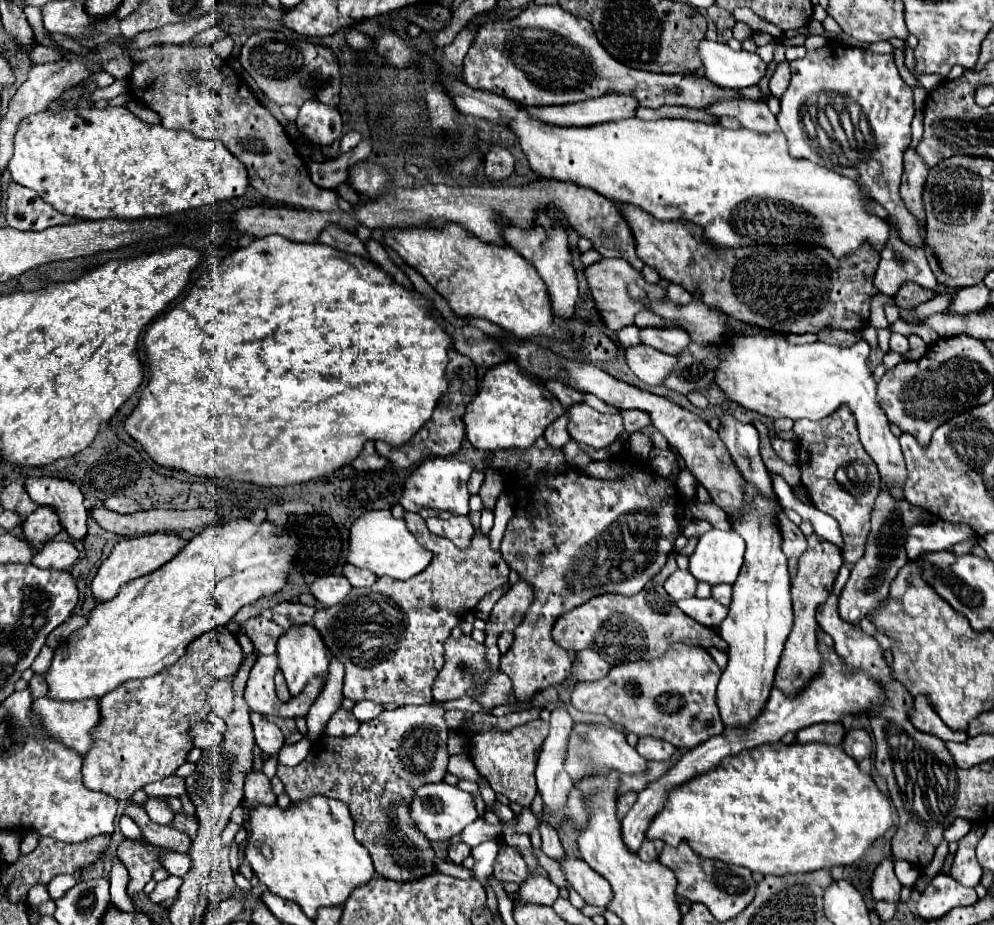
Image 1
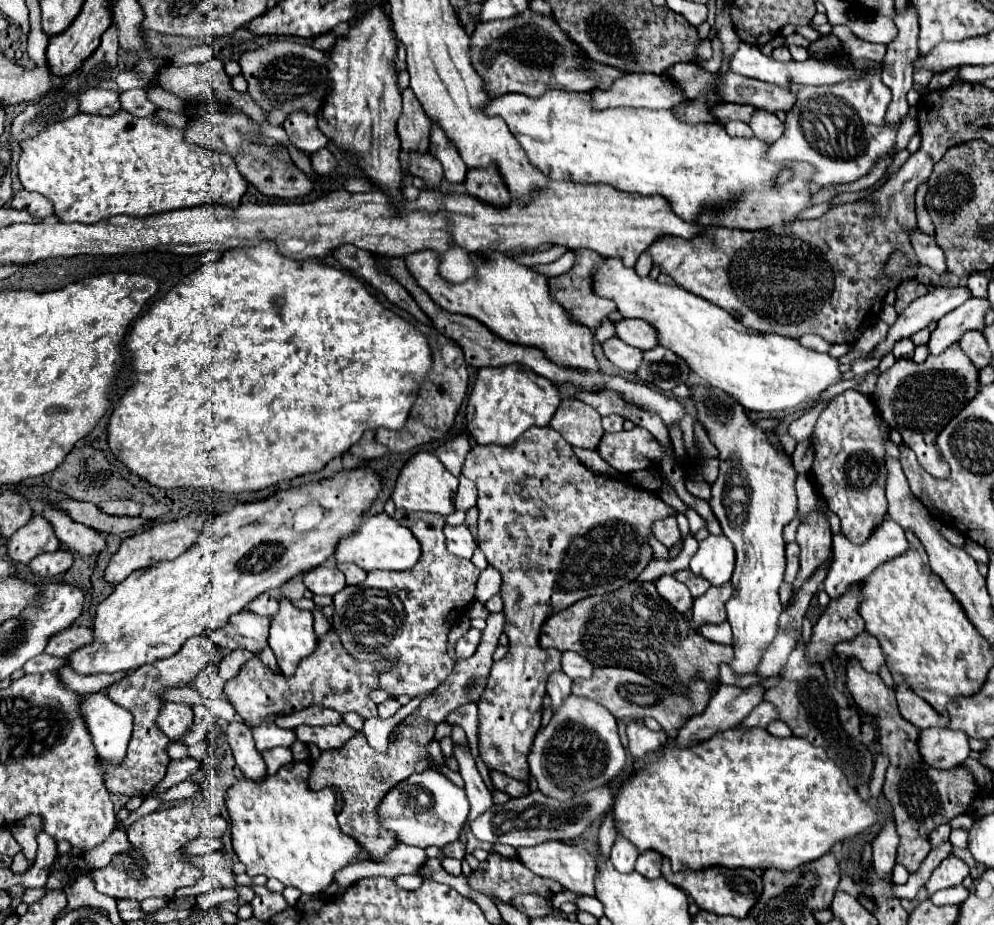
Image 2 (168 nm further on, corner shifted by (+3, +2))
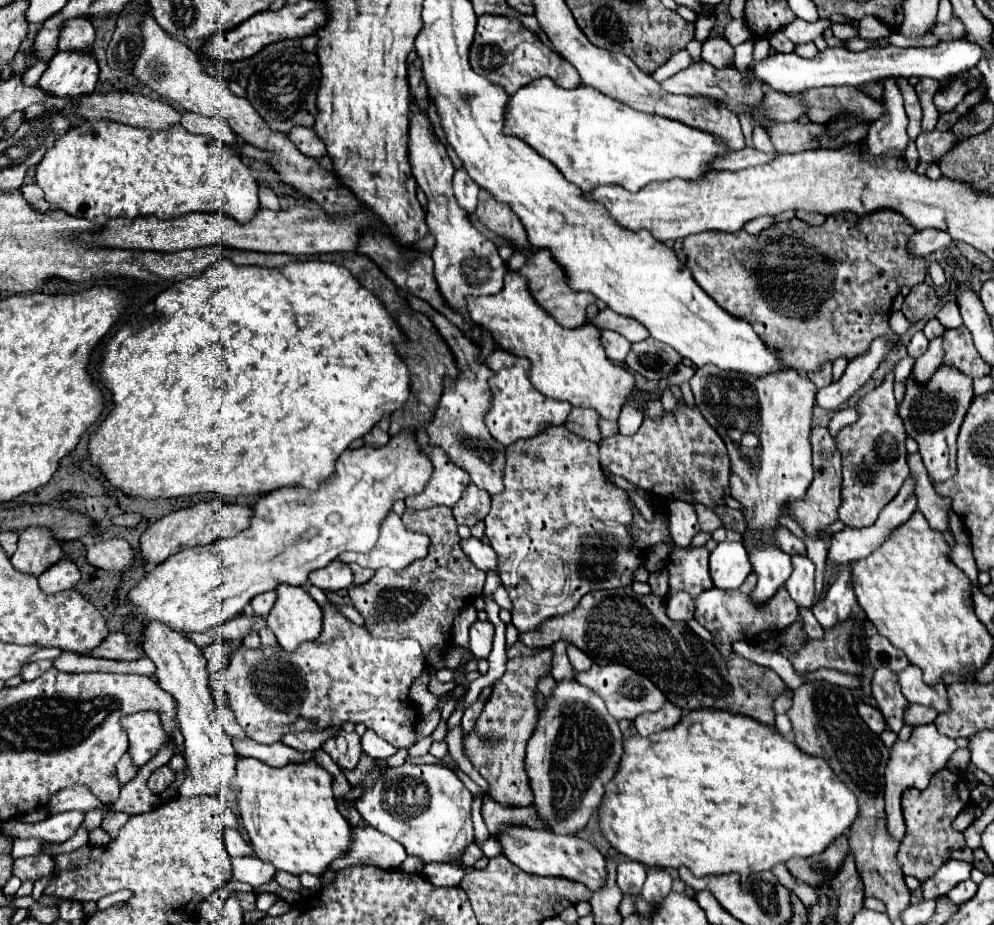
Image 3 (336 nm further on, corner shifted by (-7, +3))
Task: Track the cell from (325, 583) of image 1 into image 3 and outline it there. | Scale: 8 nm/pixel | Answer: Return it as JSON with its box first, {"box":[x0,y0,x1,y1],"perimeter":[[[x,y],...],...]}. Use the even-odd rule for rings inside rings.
{"box":[309,559,353,591],"perimeter":[[[335,559],[327,567],[313,571],[309,575],[309,581],[323,591],[339,591],[353,585],[353,573],[347,563]]]}

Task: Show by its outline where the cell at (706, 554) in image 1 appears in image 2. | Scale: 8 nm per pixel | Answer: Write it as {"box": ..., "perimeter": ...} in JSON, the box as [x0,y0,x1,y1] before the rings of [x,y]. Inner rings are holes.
{"box":[689,534,735,586],"perimeter":[[[709,534],[699,542],[697,552],[693,554],[689,568],[693,574],[703,576],[713,586],[721,586],[731,580],[735,566],[735,548],[727,536]]]}

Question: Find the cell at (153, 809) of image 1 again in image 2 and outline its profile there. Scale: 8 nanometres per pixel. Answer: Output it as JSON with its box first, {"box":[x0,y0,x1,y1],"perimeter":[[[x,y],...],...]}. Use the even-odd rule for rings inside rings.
{"box":[91,802,203,902],"perimeter":[[[189,802],[173,806],[169,810],[157,810],[157,812],[151,812],[147,816],[139,818],[135,824],[129,826],[127,838],[149,862],[149,866],[143,866],[145,880],[131,880],[125,872],[107,866],[107,868],[93,870],[91,876],[95,880],[95,888],[107,896],[135,898],[141,902],[151,896],[159,896],[159,898],[173,896],[173,892],[181,886],[195,886],[203,878],[203,872],[199,868],[183,862],[181,848],[185,846],[185,842],[193,840],[199,834],[201,834],[199,822],[197,822],[197,816]]]}

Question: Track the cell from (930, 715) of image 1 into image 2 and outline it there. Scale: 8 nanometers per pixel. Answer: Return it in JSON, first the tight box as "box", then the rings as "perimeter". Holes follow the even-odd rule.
{"box":[895,688,949,730],"perimeter":[[[895,688],[897,692],[897,704],[899,704],[899,712],[905,720],[909,720],[913,726],[925,730],[925,728],[947,728],[949,726],[949,714],[943,712],[933,712],[933,708],[929,704],[925,704],[925,700],[921,700],[919,696],[913,696],[913,692],[909,692],[909,688]]]}

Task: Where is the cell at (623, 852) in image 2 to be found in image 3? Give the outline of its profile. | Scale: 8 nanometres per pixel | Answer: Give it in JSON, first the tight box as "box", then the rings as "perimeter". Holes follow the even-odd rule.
{"box":[617,861,647,895],"perimeter":[[[623,861],[623,863],[617,865],[617,887],[625,895],[641,893],[645,877],[647,877],[647,871],[645,871],[645,867],[641,863]]]}

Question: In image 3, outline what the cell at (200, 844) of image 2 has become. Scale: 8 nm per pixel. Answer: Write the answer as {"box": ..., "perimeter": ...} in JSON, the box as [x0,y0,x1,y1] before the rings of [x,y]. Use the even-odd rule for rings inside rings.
{"box":[225,829,253,857],"perimeter":[[[227,829],[227,831],[225,831],[225,845],[227,845],[231,857],[253,855],[251,845],[247,845],[247,843],[243,841],[243,837],[239,835],[239,831],[235,831],[235,829]]]}

